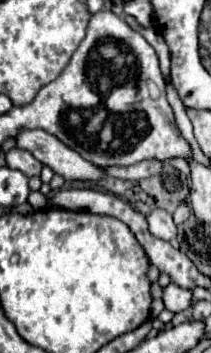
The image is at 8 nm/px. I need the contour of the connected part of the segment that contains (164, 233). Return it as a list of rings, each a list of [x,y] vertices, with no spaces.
[[[156,208],[146,218],[148,218],[148,228],[156,238],[162,238],[162,240],[174,240],[176,238],[176,224],[172,222],[170,212]]]

